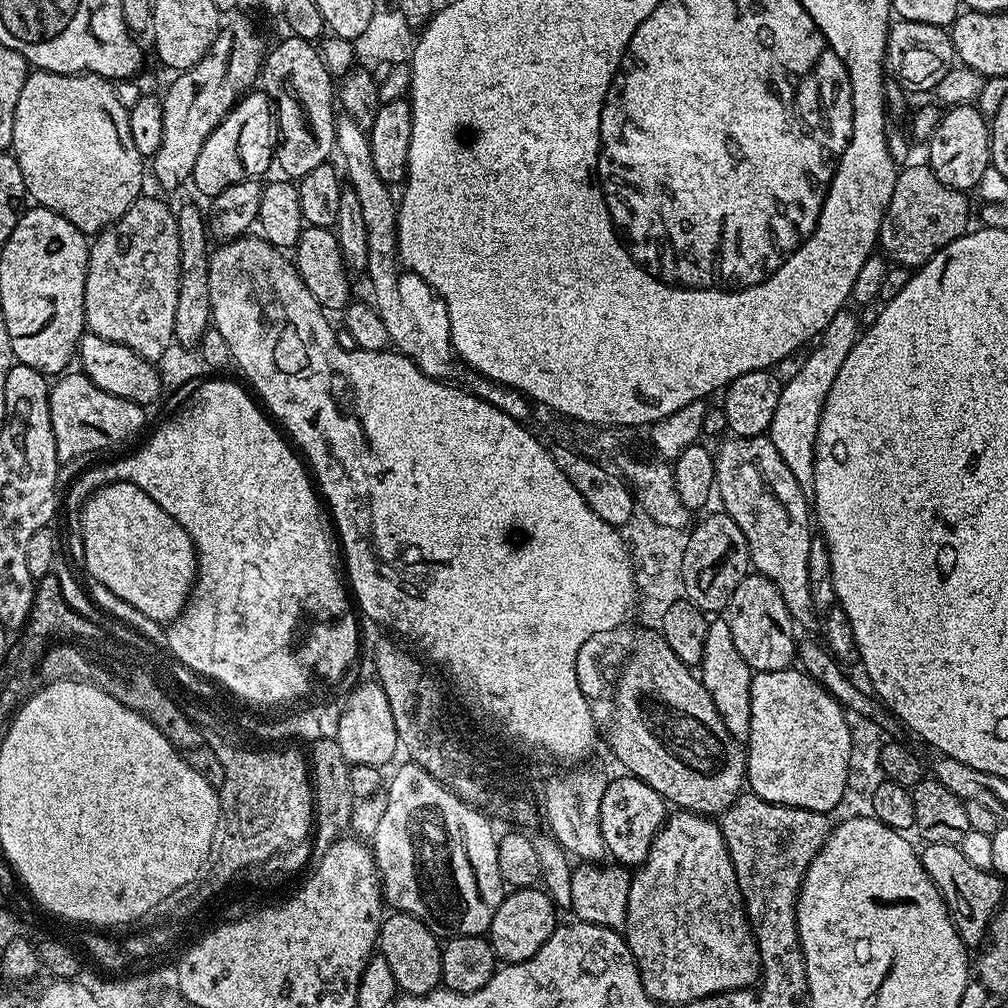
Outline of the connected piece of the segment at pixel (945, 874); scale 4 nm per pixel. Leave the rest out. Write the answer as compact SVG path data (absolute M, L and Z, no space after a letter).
M939 838L933 839L931 842L933 844L926 845L924 852L922 848L919 853L920 865L924 867L926 874L936 885L936 889L940 891L940 897L944 899L945 906L952 913L956 930L965 945L972 946L980 939L983 941L989 921L1001 903L1001 877L993 874L989 869L974 866L957 845Z

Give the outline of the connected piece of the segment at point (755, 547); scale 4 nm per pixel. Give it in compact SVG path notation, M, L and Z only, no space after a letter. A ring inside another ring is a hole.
M767 435L749 436L747 438L728 438L723 441L724 445L719 449L715 449L714 455L716 457L716 482L715 487L718 489L718 496L720 492L720 500L723 511L730 518L734 518L734 522L738 522L738 530L742 530L742 534L746 534L746 542L748 543L748 554L750 557L750 564L759 575L770 578L778 586L778 590L784 598L784 604L792 614L793 621L797 625L812 624L818 620L817 611L812 607L812 583L810 582L810 542L814 535L814 524L810 519L810 500L804 497L805 489L794 478L794 474L790 470L790 466L786 466L786 462L782 462L782 454L778 454L778 450L774 446L774 442Z

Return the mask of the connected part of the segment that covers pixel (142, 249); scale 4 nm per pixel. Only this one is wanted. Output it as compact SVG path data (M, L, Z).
M149 194L141 195L113 224L95 233L88 250L88 269L84 287L84 323L95 336L118 342L137 352L144 360L159 362L173 347L176 331L174 314L178 310L178 226L176 213Z

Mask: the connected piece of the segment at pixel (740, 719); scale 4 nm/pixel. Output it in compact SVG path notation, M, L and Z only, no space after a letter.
M709 619L706 630L706 650L702 650L702 662L698 665L698 675L710 698L714 698L714 706L732 731L732 737L741 742L747 741L750 730L750 686L754 675L752 667L738 654L738 646L734 646L734 634L731 633L727 619Z

